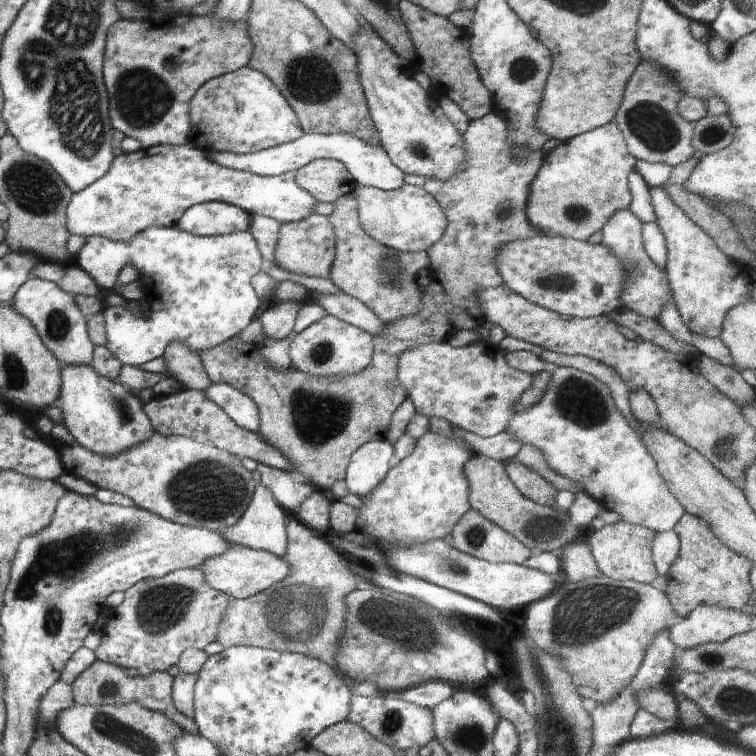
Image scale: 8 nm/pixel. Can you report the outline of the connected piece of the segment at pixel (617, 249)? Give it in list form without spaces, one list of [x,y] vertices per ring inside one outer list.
[[[628,208],[618,210],[601,231],[602,244],[618,258],[618,262],[624,268],[624,290],[622,290],[624,307],[638,312],[644,318],[658,318],[666,300],[673,298],[673,294],[668,280],[664,278],[664,272],[650,260],[650,256],[644,250],[640,219]]]

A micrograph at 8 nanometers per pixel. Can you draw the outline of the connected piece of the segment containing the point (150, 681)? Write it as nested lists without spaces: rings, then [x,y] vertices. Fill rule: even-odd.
[[[95,661],[86,671],[83,671],[74,683],[73,700],[78,705],[126,705],[127,703],[138,702],[147,710],[168,715],[173,722],[176,722],[185,732],[198,735],[198,726],[193,718],[184,717],[179,714],[173,706],[171,691],[173,690],[173,677],[168,673],[155,671],[146,677],[130,677],[126,671],[109,663]]]

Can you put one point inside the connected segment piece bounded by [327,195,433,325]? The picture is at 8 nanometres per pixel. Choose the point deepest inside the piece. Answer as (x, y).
(357, 272)

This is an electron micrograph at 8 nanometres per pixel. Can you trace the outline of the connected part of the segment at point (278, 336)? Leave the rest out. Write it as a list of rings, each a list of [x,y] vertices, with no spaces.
[[[275,302],[268,306],[259,318],[266,337],[275,341],[291,337],[301,306],[294,302]]]

